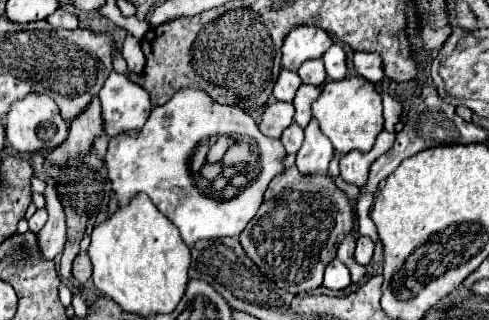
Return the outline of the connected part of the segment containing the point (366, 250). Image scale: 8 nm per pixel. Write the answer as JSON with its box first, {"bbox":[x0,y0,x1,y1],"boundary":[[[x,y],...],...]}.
{"bbox":[356,235,374,265],"boundary":[[[360,235],[356,239],[356,261],[360,265],[368,265],[370,259],[372,259],[372,253],[374,253],[374,243],[370,237],[366,235]]]}

